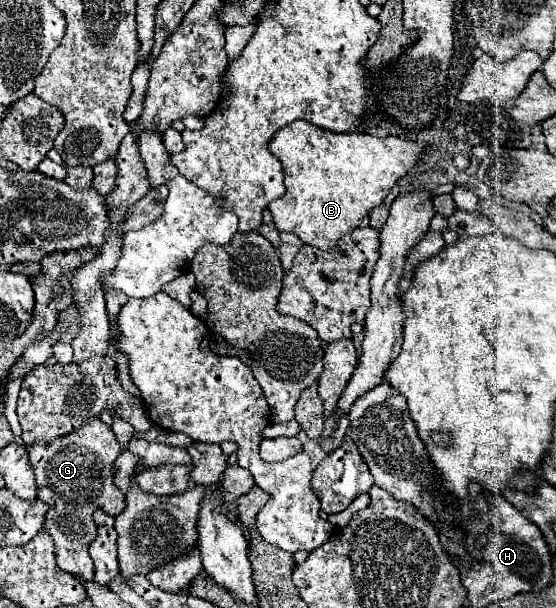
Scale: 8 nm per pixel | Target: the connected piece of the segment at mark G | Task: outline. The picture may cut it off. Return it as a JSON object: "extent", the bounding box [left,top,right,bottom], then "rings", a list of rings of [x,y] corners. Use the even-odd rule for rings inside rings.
{"extent":[30,417,124,581],"rings":[[[98,417],[88,419],[84,427],[72,431],[72,435],[64,435],[64,439],[32,443],[30,447],[38,499],[44,499],[50,507],[44,529],[54,539],[58,567],[80,581],[94,581],[94,565],[88,547],[96,539],[98,525],[92,515],[100,509],[116,517],[124,509],[124,493],[114,485],[114,461],[120,451],[122,445],[116,441],[116,435]]]}

